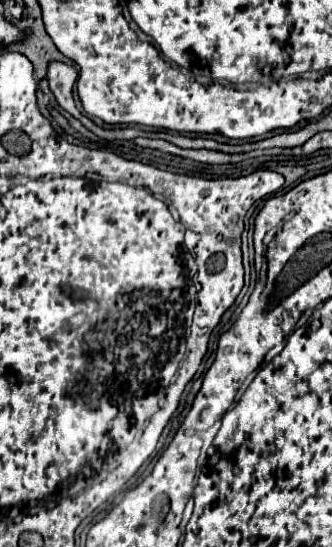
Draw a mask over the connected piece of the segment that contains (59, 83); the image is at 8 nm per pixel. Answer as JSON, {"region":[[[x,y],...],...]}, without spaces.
{"region":[[[52,61],[48,63],[48,73],[46,73],[46,79],[48,79],[48,85],[50,85],[50,91],[54,93],[58,105],[68,111],[72,117],[76,117],[86,129],[90,129],[92,133],[96,133],[98,137],[102,139],[134,139],[136,137],[136,129],[124,129],[124,135],[118,135],[116,131],[118,129],[102,129],[98,127],[94,121],[90,121],[88,117],[84,117],[74,101],[72,101],[72,87],[74,87],[74,81],[76,81],[78,73],[74,71],[72,65],[66,65],[66,63],[60,63],[60,61]]]}

